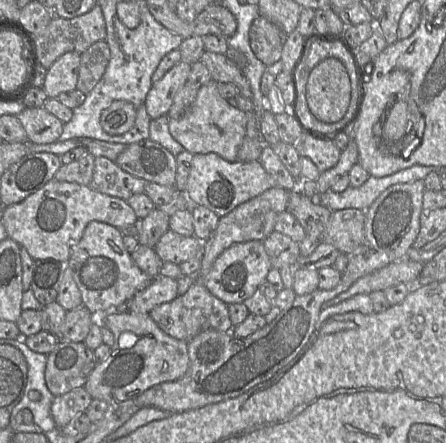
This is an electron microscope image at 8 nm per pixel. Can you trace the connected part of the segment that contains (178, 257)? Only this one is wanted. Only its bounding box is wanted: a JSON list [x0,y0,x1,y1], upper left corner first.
[154,230,202,263]

